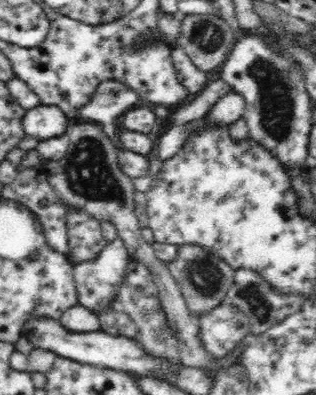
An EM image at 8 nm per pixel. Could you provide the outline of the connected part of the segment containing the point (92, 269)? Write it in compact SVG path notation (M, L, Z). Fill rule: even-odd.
M118 237L104 246L96 260L75 265L73 268L73 277L79 304L92 311L96 316L102 309L105 311L105 308L114 300L122 279L128 276L127 266L132 260L134 258L127 252L122 238Z

